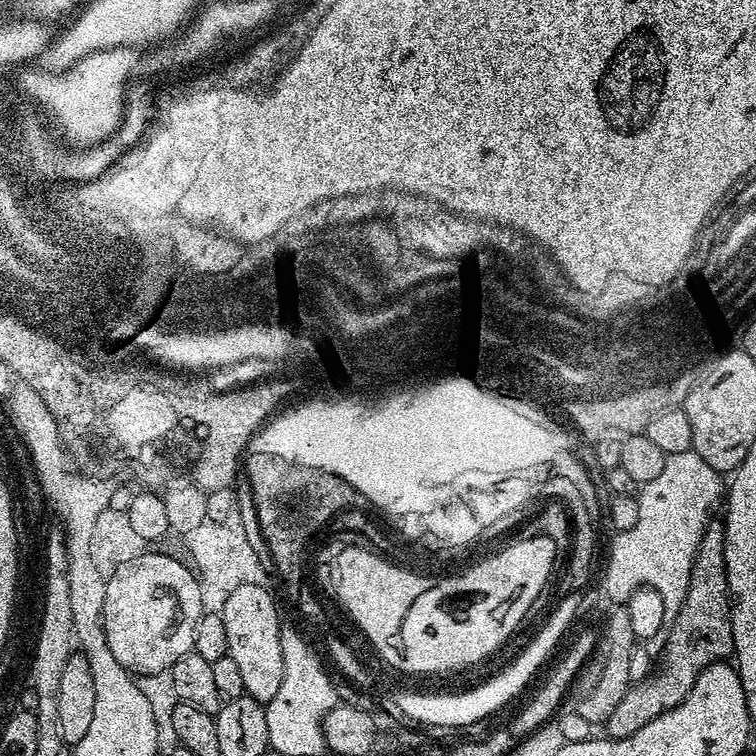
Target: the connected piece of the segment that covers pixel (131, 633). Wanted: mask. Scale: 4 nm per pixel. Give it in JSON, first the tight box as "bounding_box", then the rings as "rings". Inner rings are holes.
{"bounding_box":[104,550,206,677],"rings":[[[148,550],[144,556],[125,559],[112,574],[107,577],[106,598],[104,599],[104,633],[110,650],[122,666],[137,677],[156,673],[167,673],[182,658],[194,649],[194,630],[198,618],[206,611],[206,596],[202,584],[196,581],[191,567],[175,560],[172,556],[163,556],[160,552]]]}

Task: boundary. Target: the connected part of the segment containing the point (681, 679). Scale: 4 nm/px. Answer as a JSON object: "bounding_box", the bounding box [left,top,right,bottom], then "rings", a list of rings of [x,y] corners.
{"bounding_box":[603,519,735,740],"rings":[[[709,519],[704,527],[698,550],[690,570],[690,586],[680,612],[670,622],[672,628],[662,640],[659,653],[660,665],[653,676],[631,685],[622,702],[614,709],[614,714],[604,725],[603,731],[613,740],[621,740],[634,730],[642,730],[646,722],[658,718],[658,714],[670,711],[690,694],[698,674],[706,666],[727,661],[735,653],[734,634],[732,633],[732,605],[728,595],[728,575],[724,557],[724,526],[719,519]]]}

